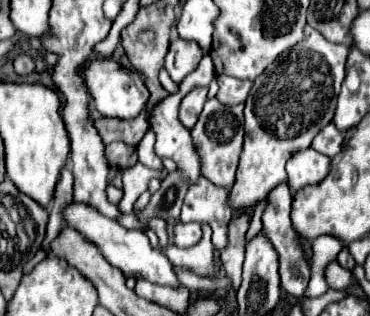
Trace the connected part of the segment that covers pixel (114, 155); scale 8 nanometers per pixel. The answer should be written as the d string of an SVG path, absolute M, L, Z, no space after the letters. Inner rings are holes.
M120 143L106 147L106 155L108 155L108 161L112 165L122 165L122 167L134 165L138 161L136 149L128 149L126 145L120 145Z

